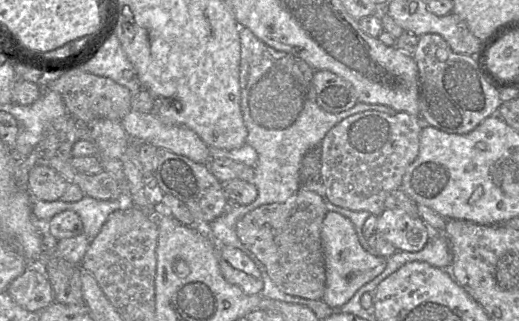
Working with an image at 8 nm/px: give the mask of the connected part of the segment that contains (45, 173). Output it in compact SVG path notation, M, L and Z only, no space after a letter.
M36 164L29 172L28 190L33 199L60 200L68 186L69 183L49 166Z

